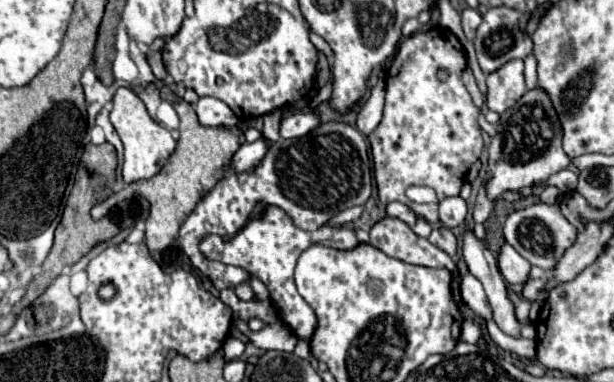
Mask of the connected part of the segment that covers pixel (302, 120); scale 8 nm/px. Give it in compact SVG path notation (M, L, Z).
M295 113L289 115L281 121L281 137L285 139L293 139L293 137L303 137L305 133L313 131L319 125L319 119L313 113Z

